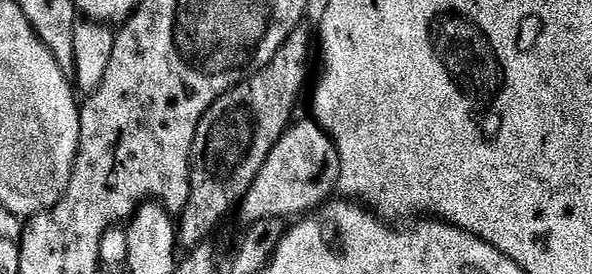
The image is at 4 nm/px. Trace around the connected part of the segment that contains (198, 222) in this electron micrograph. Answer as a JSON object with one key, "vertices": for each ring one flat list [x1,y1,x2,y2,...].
{"vertices":[[301,26,293,30,290,38,286,40,270,58,270,62,262,70,258,70,247,80,243,80,238,86,234,86,202,118,198,126,198,134,192,151,192,186,190,188,190,202,184,208,178,220,178,244,181,249,191,250,199,244,209,243,213,239,212,231,224,220,224,215,232,207,239,205,244,195,250,190,258,170,262,170,262,162,274,150,278,138,287,130,288,125,293,123,292,111,304,92,304,83,308,80,308,63,314,56,314,32,308,26]]}

